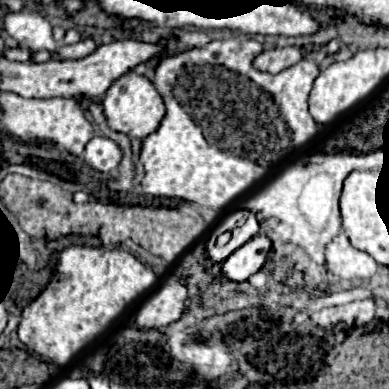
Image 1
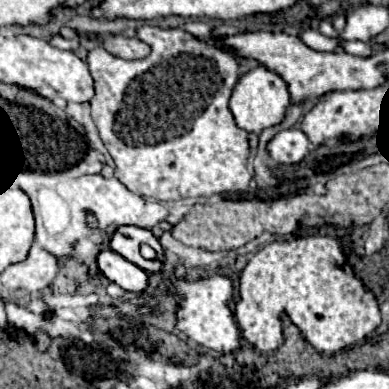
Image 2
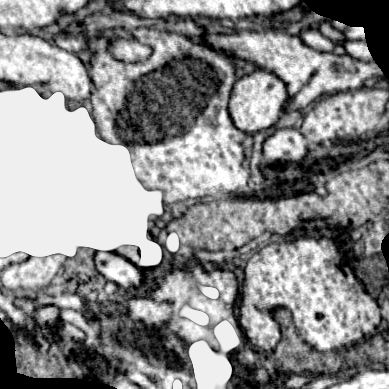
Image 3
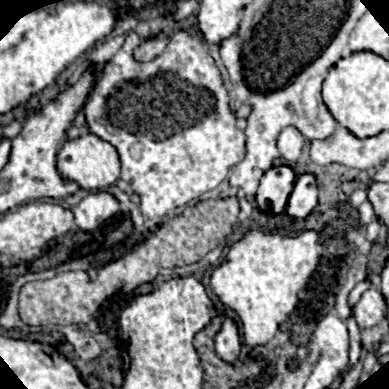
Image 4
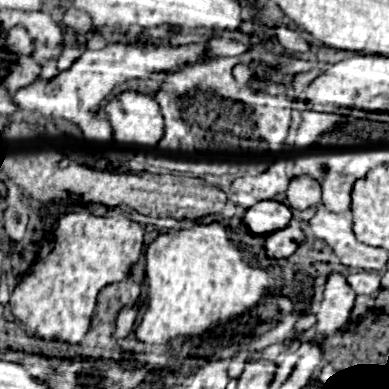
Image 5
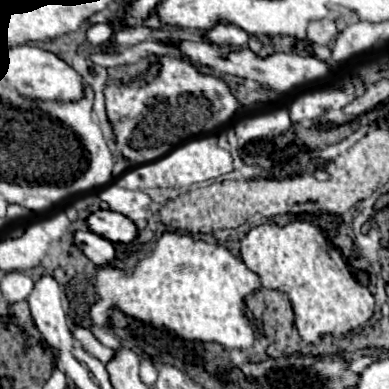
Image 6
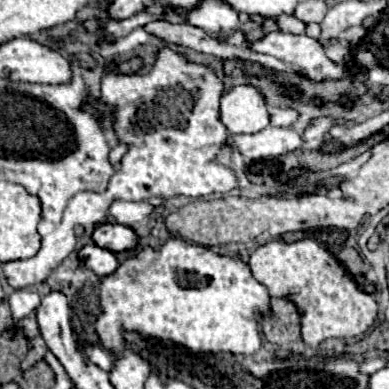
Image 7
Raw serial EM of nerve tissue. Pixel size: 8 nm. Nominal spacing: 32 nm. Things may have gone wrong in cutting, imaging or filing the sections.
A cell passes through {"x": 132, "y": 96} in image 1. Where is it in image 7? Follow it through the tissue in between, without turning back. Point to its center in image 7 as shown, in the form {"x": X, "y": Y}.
{"x": 243, "y": 111}

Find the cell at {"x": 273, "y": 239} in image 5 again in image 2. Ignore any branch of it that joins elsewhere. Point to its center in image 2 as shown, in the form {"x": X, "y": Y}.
{"x": 117, "y": 269}

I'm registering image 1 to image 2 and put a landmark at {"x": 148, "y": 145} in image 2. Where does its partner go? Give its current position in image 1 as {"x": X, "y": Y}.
{"x": 255, "y": 162}

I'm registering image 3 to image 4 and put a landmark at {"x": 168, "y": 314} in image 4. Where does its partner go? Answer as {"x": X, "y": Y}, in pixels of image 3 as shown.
{"x": 290, "y": 271}

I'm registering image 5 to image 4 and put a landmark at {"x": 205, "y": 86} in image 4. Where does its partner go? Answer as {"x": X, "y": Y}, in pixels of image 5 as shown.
{"x": 270, "y": 141}

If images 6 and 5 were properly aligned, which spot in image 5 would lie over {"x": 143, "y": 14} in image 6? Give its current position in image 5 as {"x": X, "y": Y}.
{"x": 250, "y": 19}

